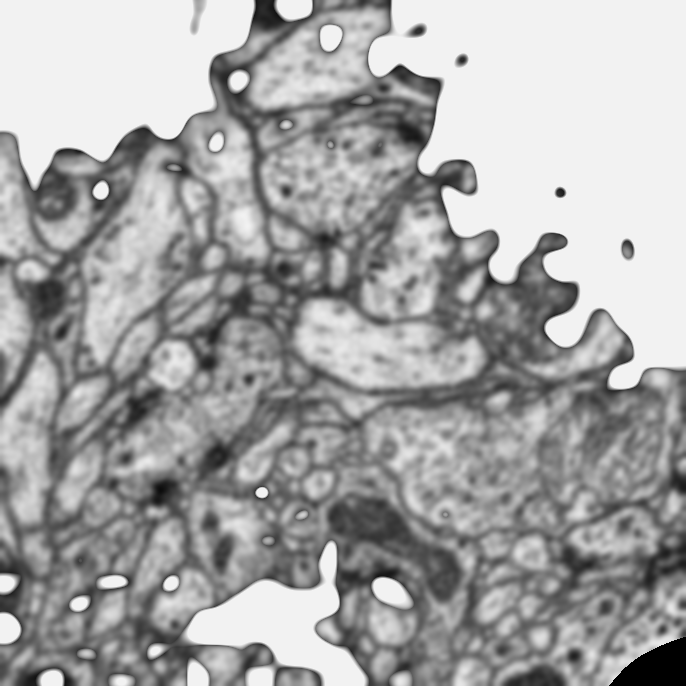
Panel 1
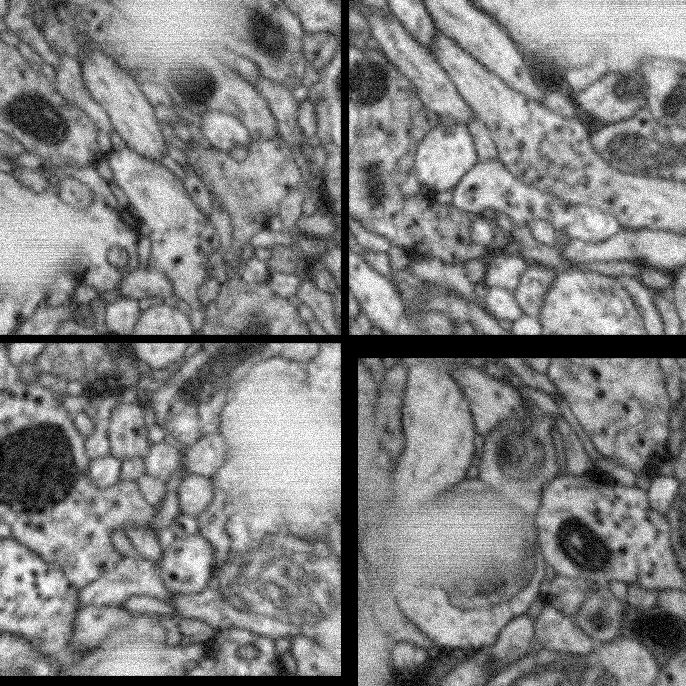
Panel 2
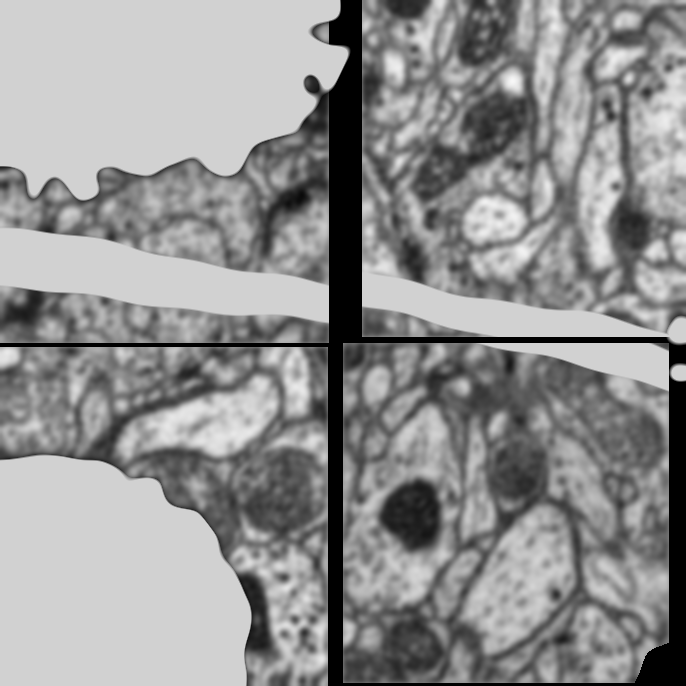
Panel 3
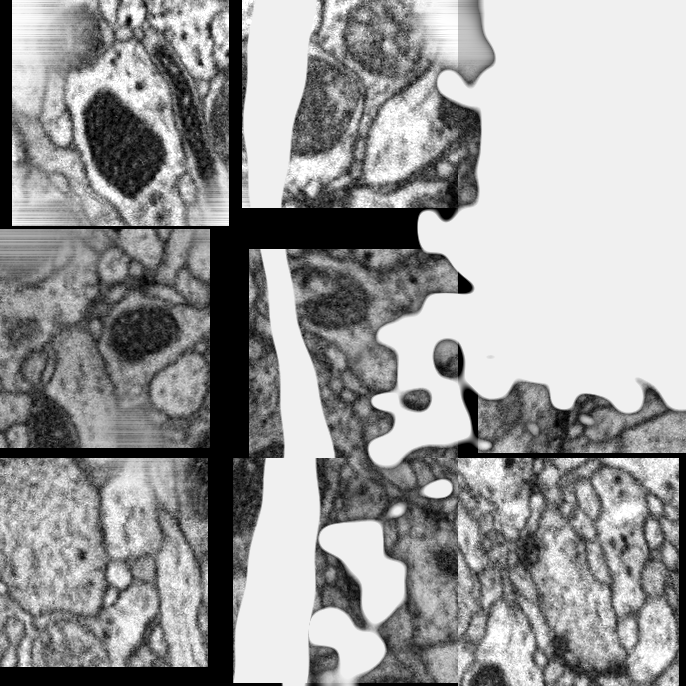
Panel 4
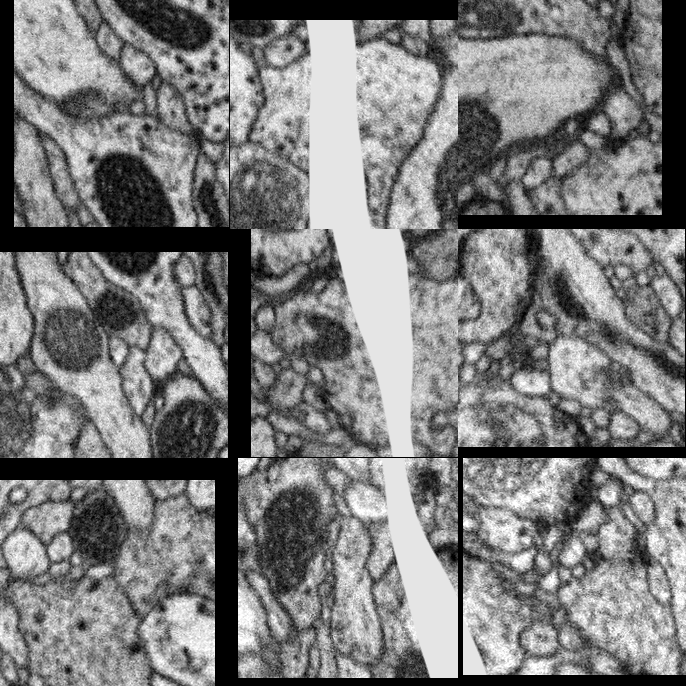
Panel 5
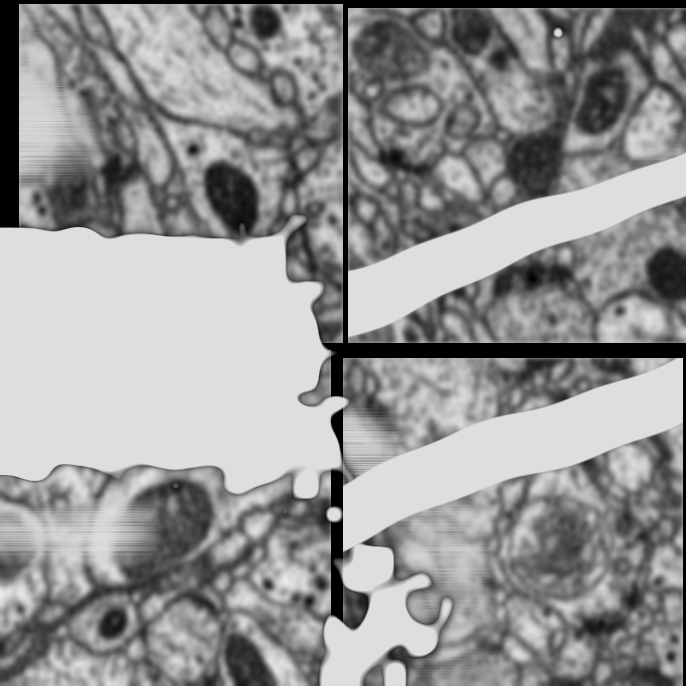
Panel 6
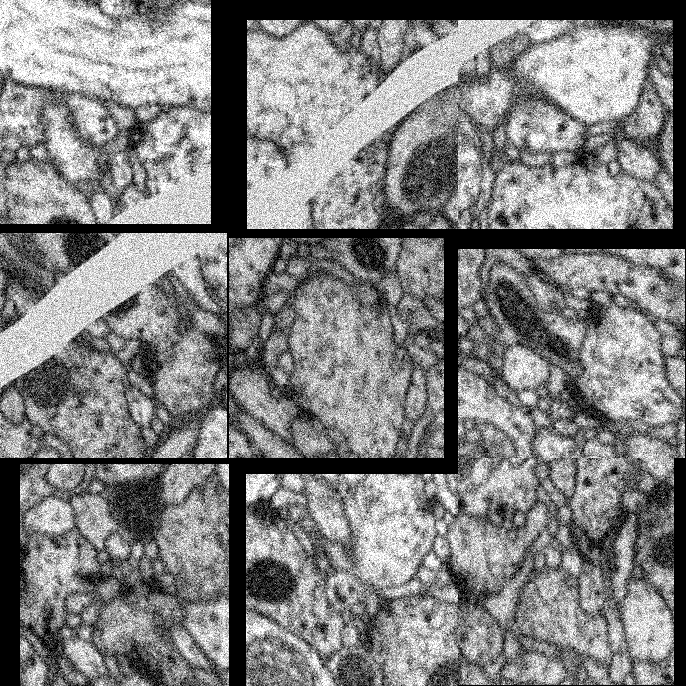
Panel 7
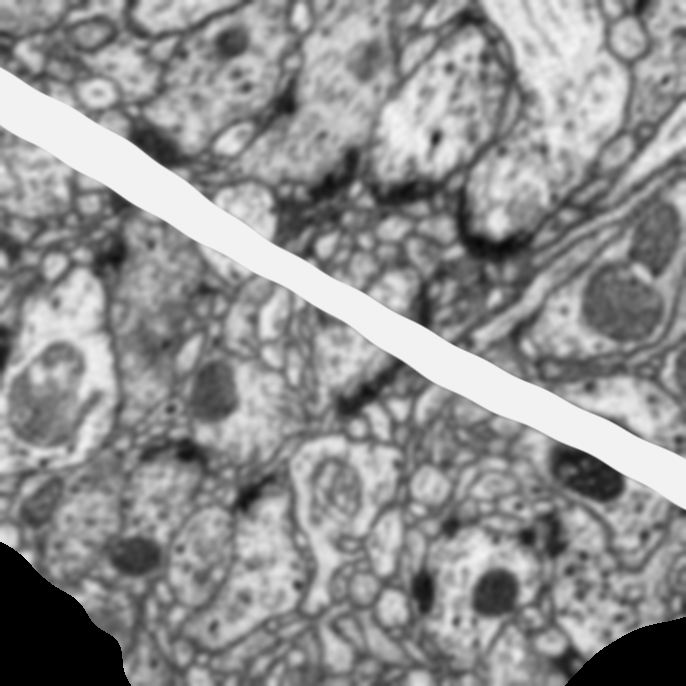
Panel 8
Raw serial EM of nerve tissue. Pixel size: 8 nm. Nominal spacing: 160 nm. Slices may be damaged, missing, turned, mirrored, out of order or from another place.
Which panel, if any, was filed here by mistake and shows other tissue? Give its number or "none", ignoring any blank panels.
none

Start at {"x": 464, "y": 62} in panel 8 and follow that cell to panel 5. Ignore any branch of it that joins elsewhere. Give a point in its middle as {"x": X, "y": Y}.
{"x": 265, "y": 208}

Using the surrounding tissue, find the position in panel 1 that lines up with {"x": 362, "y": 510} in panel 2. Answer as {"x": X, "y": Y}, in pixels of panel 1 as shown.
{"x": 519, "y": 412}

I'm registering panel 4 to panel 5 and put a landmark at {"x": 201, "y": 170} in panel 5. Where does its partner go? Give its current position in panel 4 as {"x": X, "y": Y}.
{"x": 183, "y": 104}

